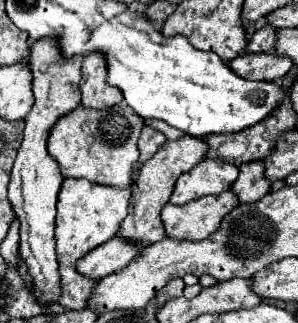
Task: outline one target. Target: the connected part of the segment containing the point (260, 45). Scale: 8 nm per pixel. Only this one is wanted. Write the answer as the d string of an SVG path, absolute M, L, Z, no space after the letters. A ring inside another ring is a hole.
M266 24L254 32L254 36L246 46L246 52L274 52L274 44L276 44L276 28Z

